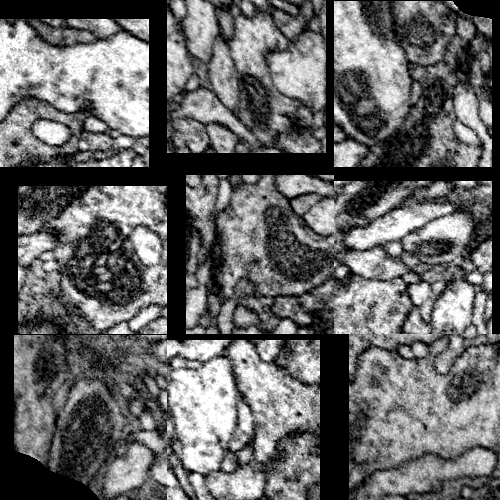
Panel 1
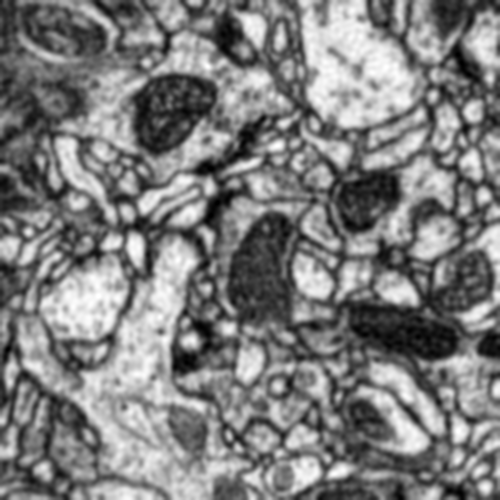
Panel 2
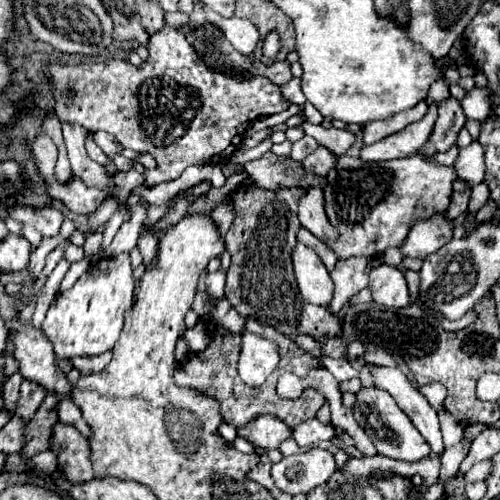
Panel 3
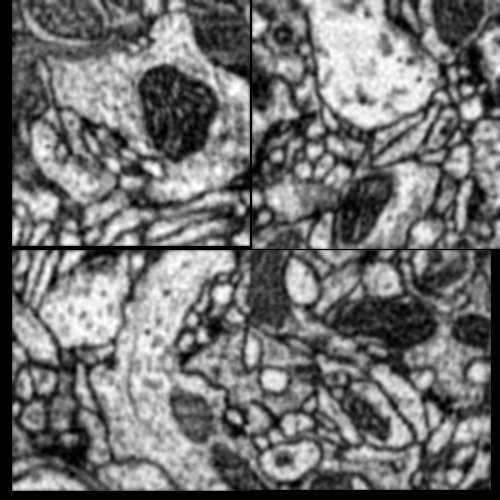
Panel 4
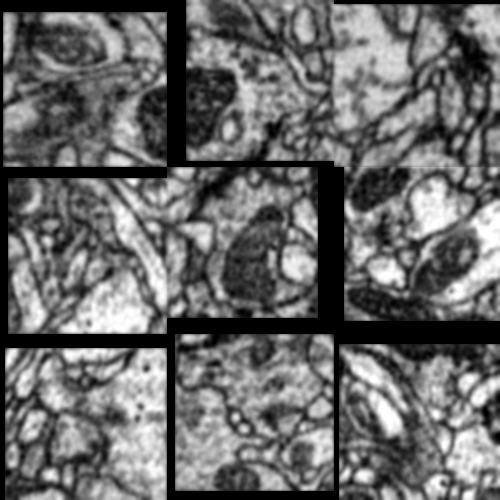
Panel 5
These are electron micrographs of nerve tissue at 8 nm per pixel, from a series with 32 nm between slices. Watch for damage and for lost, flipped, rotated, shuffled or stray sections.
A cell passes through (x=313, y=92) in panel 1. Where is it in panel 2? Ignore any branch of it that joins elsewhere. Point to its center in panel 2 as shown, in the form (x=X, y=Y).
(x=439, y=235)

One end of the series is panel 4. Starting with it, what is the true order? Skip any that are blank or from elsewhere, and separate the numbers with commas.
4, 3, 2, 5, 1

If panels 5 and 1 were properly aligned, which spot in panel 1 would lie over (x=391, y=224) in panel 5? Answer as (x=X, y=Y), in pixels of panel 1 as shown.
(x=298, y=116)

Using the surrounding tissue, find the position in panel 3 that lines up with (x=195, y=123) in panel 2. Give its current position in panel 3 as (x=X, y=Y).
(x=191, y=121)

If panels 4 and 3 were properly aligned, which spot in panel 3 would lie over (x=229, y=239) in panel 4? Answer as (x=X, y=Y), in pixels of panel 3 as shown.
(x=214, y=210)

